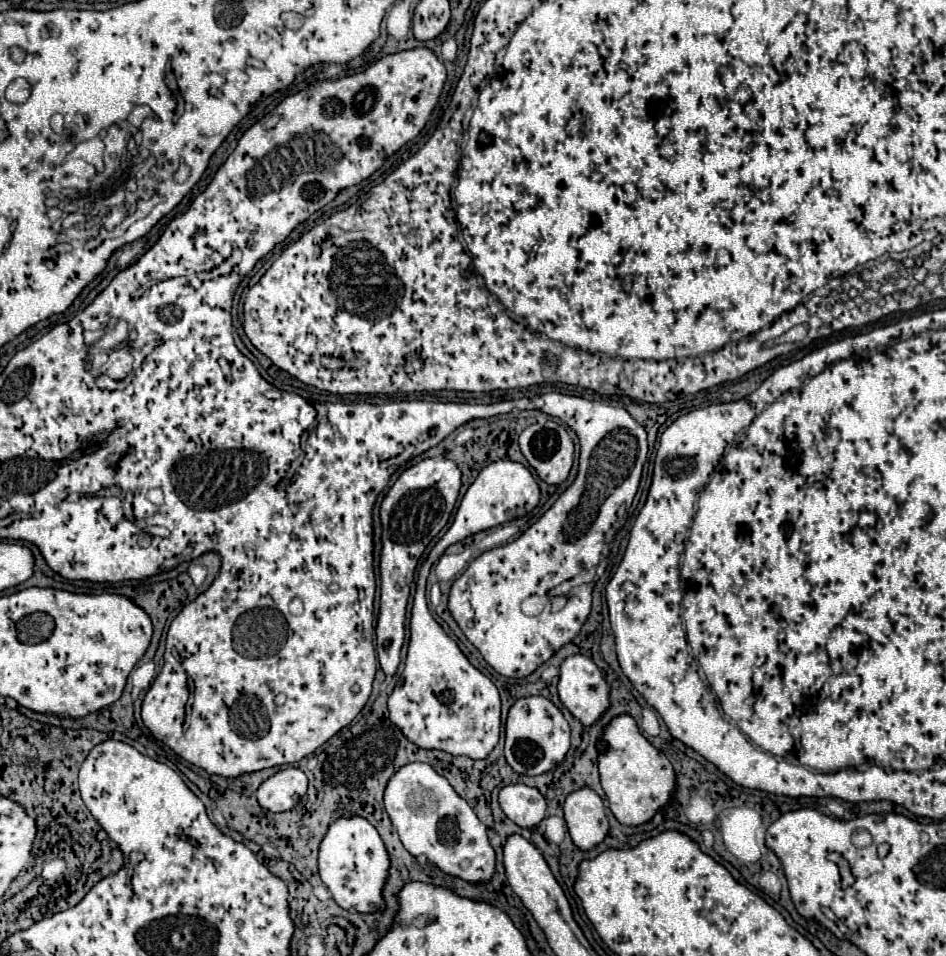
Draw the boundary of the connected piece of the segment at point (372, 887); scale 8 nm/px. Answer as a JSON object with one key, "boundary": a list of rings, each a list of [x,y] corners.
{"boundary":[[[359,815],[335,819],[319,845],[319,875],[331,897],[343,907],[355,907],[359,913],[383,909],[381,889],[389,871],[389,855],[377,829]]]}

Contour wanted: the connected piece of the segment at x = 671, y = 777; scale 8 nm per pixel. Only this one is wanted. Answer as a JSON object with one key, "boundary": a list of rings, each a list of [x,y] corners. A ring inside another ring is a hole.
{"boundary":[[[631,715],[613,717],[611,723],[603,727],[603,751],[599,751],[597,765],[609,809],[623,825],[635,827],[647,823],[659,807],[669,803],[675,789],[675,773],[669,759],[641,735]]]}

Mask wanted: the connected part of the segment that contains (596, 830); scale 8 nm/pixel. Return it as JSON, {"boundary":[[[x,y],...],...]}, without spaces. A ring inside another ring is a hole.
{"boundary":[[[585,785],[569,793],[563,811],[565,811],[569,835],[579,849],[583,851],[593,849],[597,843],[605,839],[609,831],[605,805],[603,799],[591,787]]]}

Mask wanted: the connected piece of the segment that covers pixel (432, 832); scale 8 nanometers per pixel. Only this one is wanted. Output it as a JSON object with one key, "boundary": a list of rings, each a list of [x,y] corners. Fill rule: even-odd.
{"boundary":[[[407,763],[389,779],[385,787],[385,811],[411,855],[425,855],[441,871],[469,883],[481,883],[493,877],[495,851],[489,845],[487,827],[429,763]]]}

